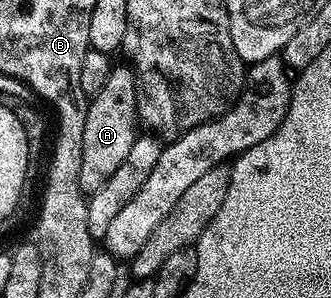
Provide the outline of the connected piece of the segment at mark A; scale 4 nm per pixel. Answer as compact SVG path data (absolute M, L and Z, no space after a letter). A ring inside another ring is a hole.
M116 65L112 69L109 80L105 80L105 85L101 87L101 92L90 95L87 103L85 137L81 139L81 176L79 177L79 187L83 189L84 195L87 196L95 194L97 188L101 188L101 184L105 184L105 180L109 180L109 176L113 176L113 172L117 172L117 167L124 162L125 156L129 156L129 148L133 148L137 137L135 105L141 102L141 94L139 98L138 92L135 91L137 79L134 70L126 65L123 66Z

